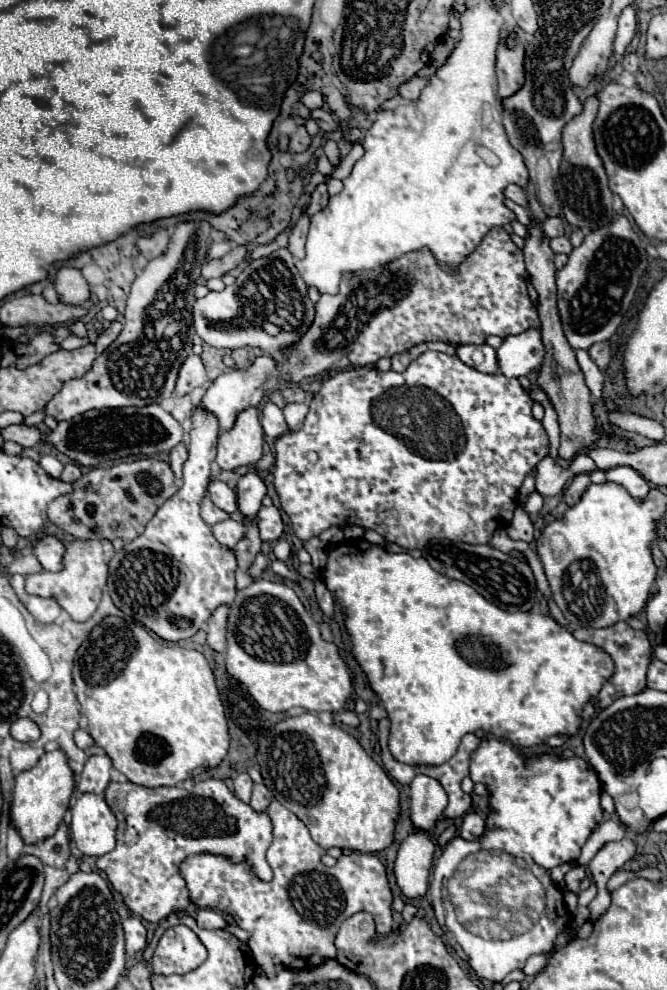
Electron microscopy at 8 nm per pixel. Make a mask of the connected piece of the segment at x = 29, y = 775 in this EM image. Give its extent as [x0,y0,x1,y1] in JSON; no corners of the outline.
[10,750,74,844]

